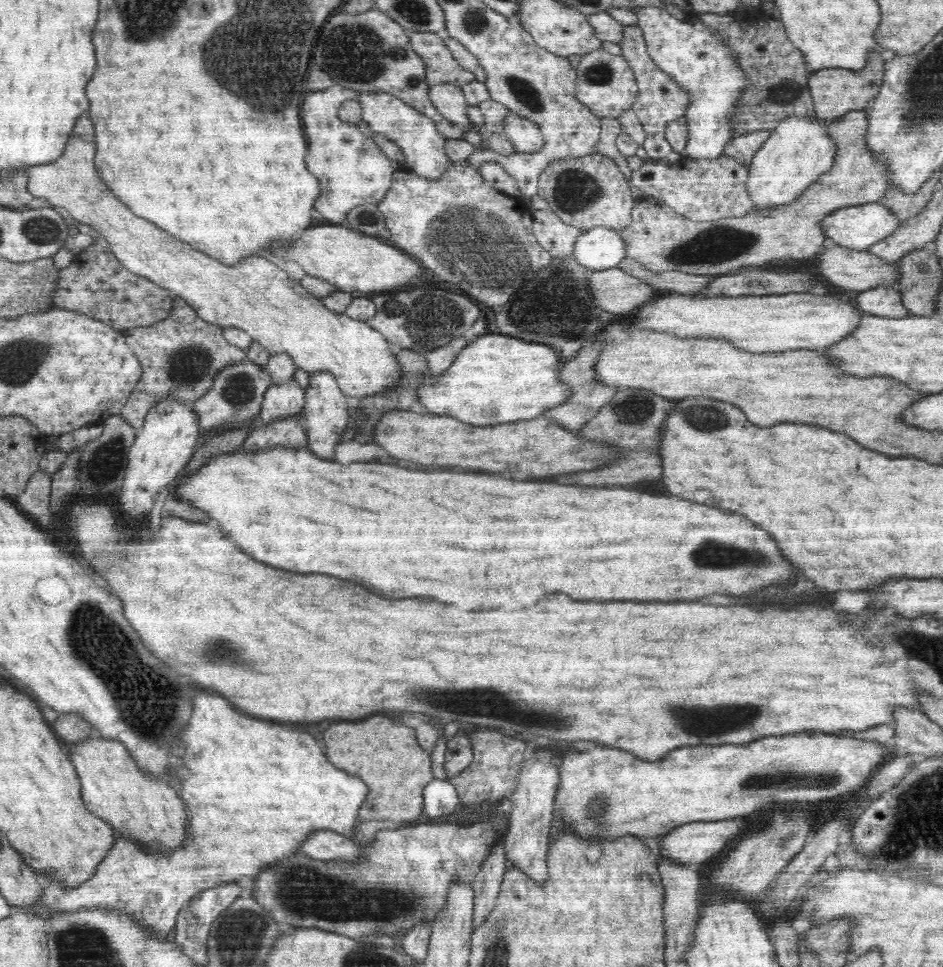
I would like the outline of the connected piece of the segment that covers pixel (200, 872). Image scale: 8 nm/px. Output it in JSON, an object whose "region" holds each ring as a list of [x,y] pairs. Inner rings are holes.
{"region":[[[206,692],[196,696],[196,712],[192,714],[188,732],[184,732],[184,770],[188,770],[188,776],[176,778],[180,784],[178,794],[184,800],[189,816],[186,843],[180,850],[174,855],[152,856],[116,832],[116,848],[108,852],[110,856],[100,864],[100,868],[96,868],[96,876],[88,879],[88,884],[80,883],[76,892],[68,892],[68,887],[60,888],[60,883],[52,884],[52,879],[47,882],[46,891],[39,896],[39,908],[43,914],[92,907],[120,909],[140,923],[152,938],[163,942],[168,932],[175,928],[179,910],[198,892],[244,879],[250,883],[266,867],[292,856],[304,856],[300,846],[308,835],[315,834],[314,830],[334,830],[338,835],[352,837],[352,828],[358,826],[358,808],[368,794],[366,784],[360,778],[334,768],[312,736],[300,730],[290,730],[290,726],[242,716],[234,708],[223,696]],[[224,744],[228,744],[228,752],[220,752]]]}

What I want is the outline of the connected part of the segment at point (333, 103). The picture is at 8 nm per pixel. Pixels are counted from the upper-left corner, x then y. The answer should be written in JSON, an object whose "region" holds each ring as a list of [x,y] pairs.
{"region":[[[332,86],[323,91],[310,92],[304,100],[304,130],[308,136],[308,170],[316,176],[320,184],[320,196],[315,207],[326,220],[340,222],[349,210],[361,204],[378,204],[391,185],[392,168],[389,158],[378,148],[370,136],[358,130],[357,125],[346,123],[339,118],[339,106],[347,100],[355,99],[354,91],[342,86]]]}

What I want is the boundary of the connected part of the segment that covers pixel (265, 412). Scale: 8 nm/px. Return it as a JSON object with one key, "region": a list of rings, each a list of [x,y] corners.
{"region":[[[296,378],[290,379],[287,383],[272,383],[263,396],[259,423],[269,423],[295,415],[302,412],[304,407],[305,390]]]}

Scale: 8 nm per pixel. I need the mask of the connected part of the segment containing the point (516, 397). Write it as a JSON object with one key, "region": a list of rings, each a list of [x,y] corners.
{"region":[[[487,332],[478,337],[472,337],[466,348],[459,350],[454,362],[448,370],[435,381],[426,375],[417,386],[417,410],[424,414],[442,414],[452,416],[462,422],[476,426],[494,426],[516,420],[530,420],[542,414],[544,410],[558,407],[571,396],[571,387],[559,380],[560,371],[565,361],[559,352],[546,344],[528,342],[502,333]]]}

